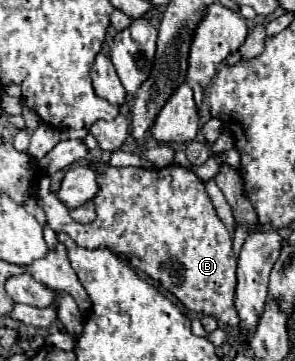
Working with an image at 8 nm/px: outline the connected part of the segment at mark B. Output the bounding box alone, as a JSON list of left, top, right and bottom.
[37,162,239,328]

